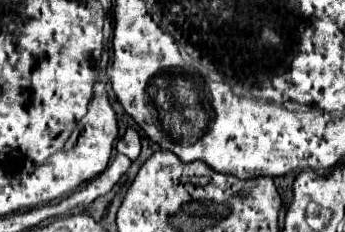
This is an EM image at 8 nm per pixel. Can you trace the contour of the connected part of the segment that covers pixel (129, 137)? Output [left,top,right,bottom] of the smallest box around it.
[116,129,140,161]

